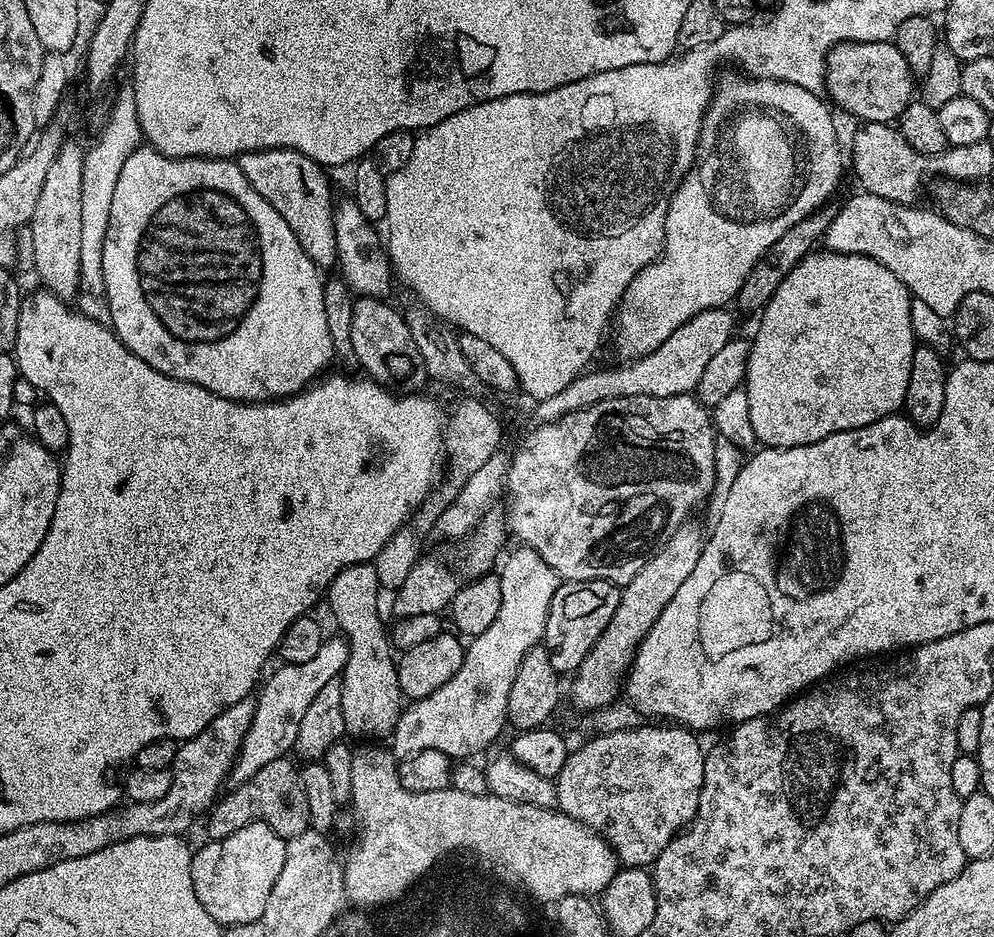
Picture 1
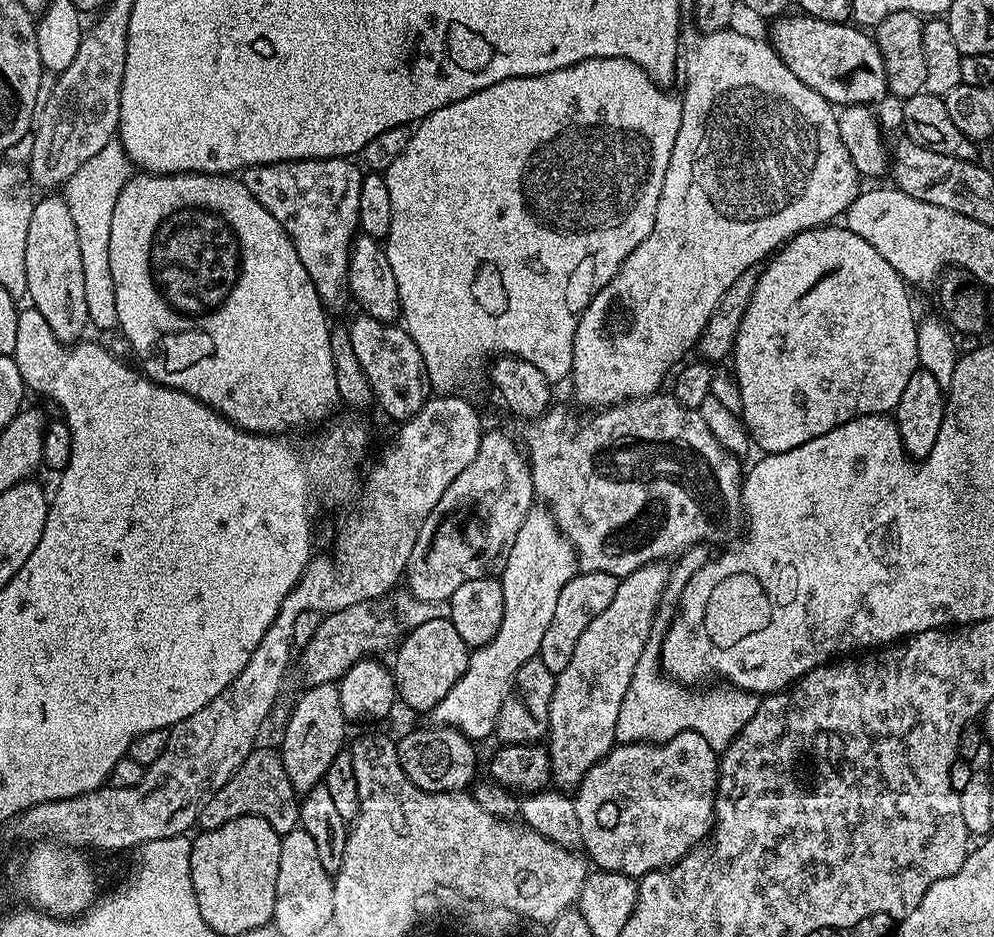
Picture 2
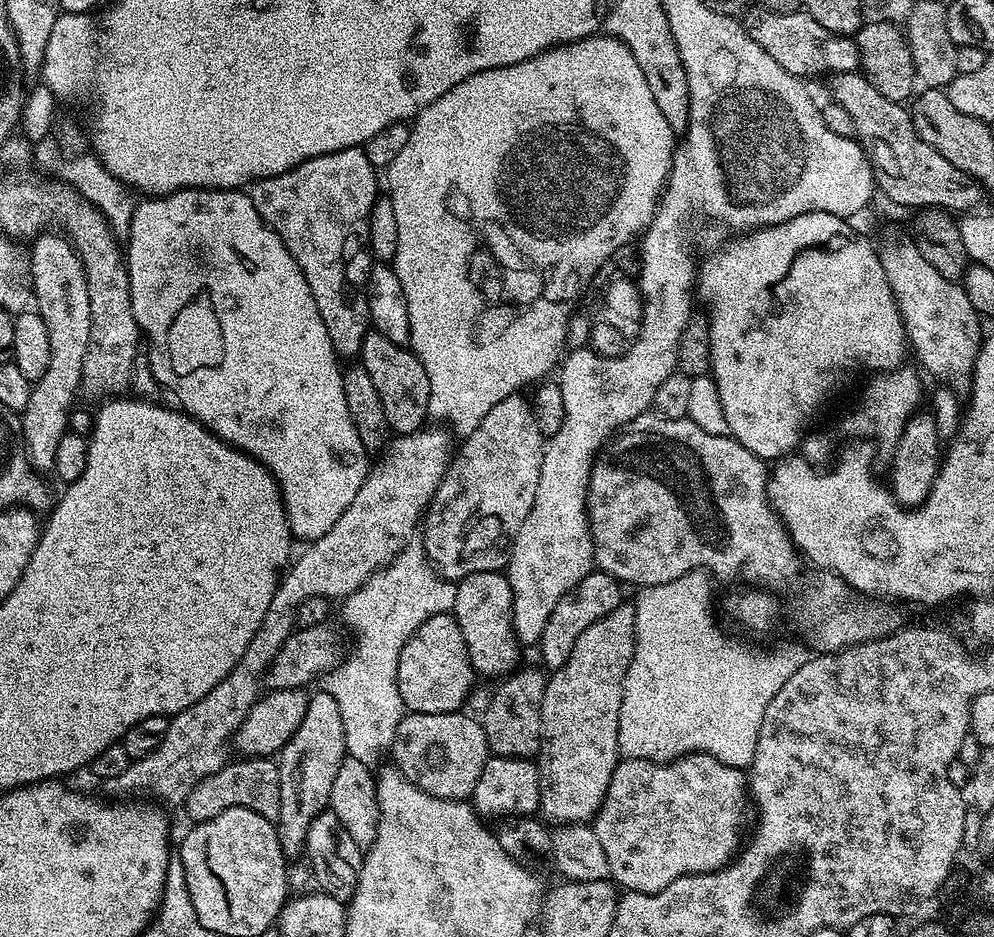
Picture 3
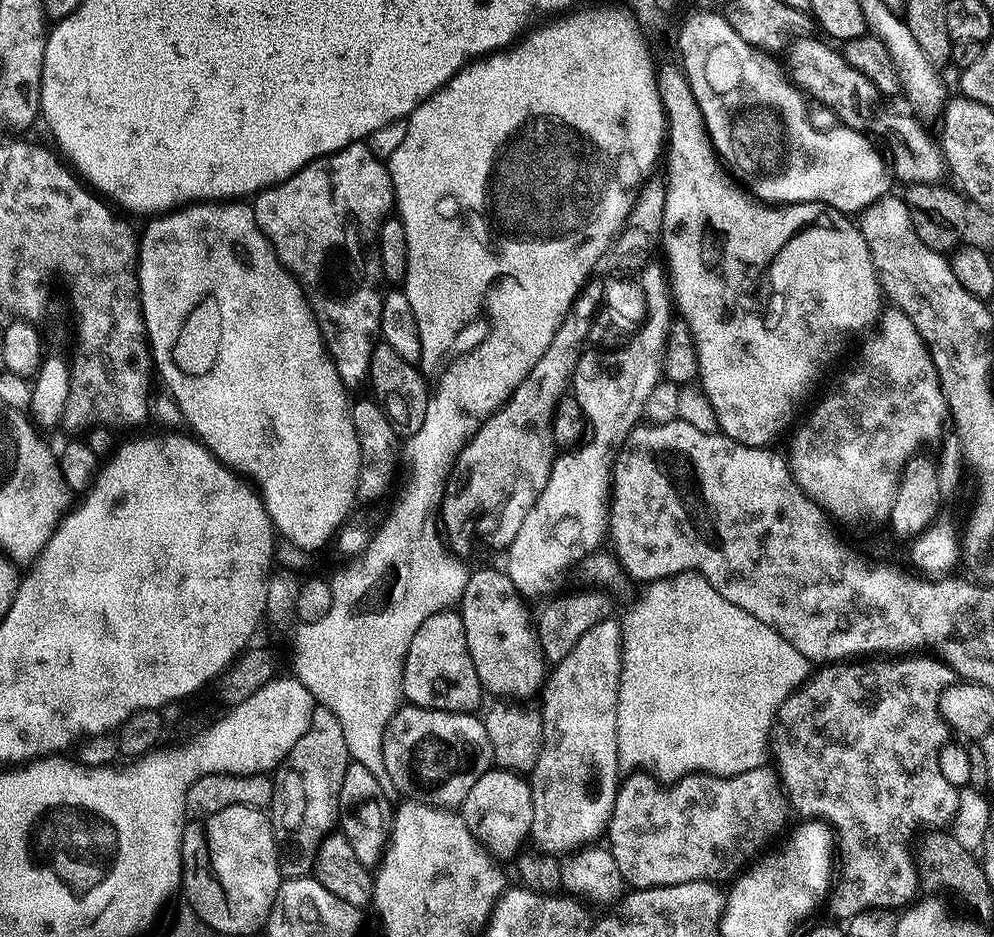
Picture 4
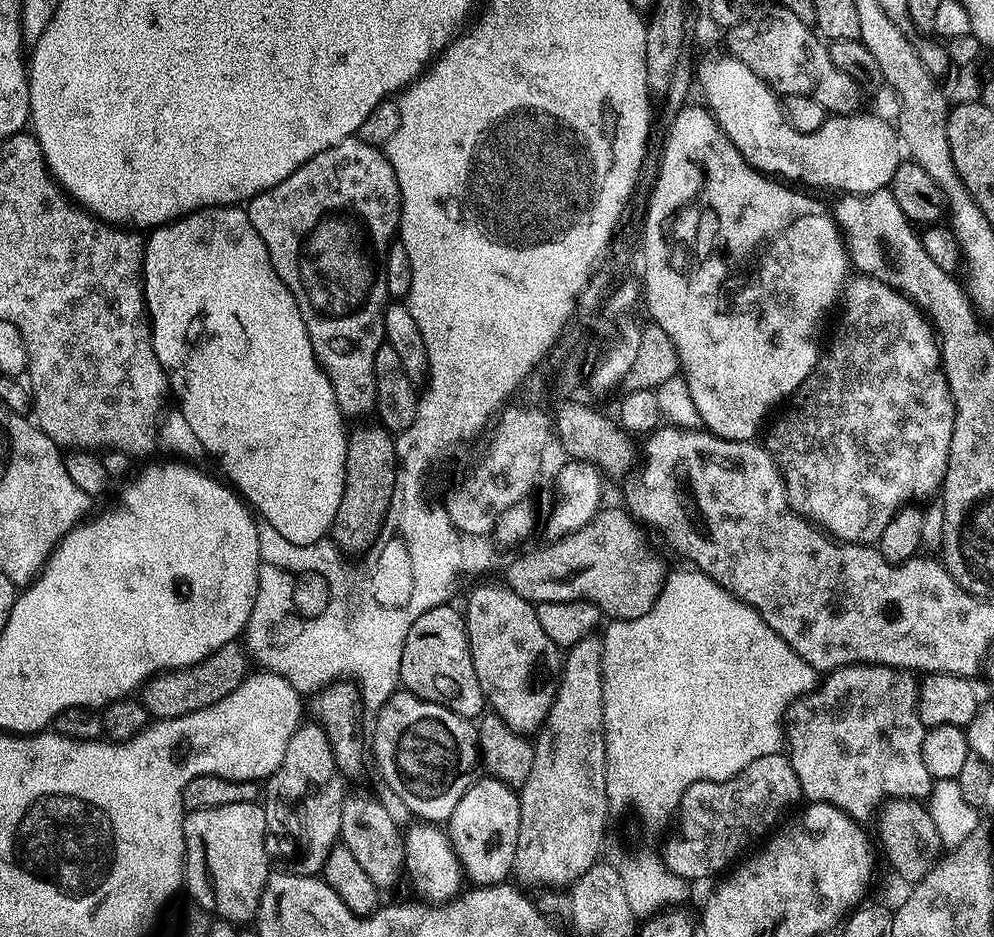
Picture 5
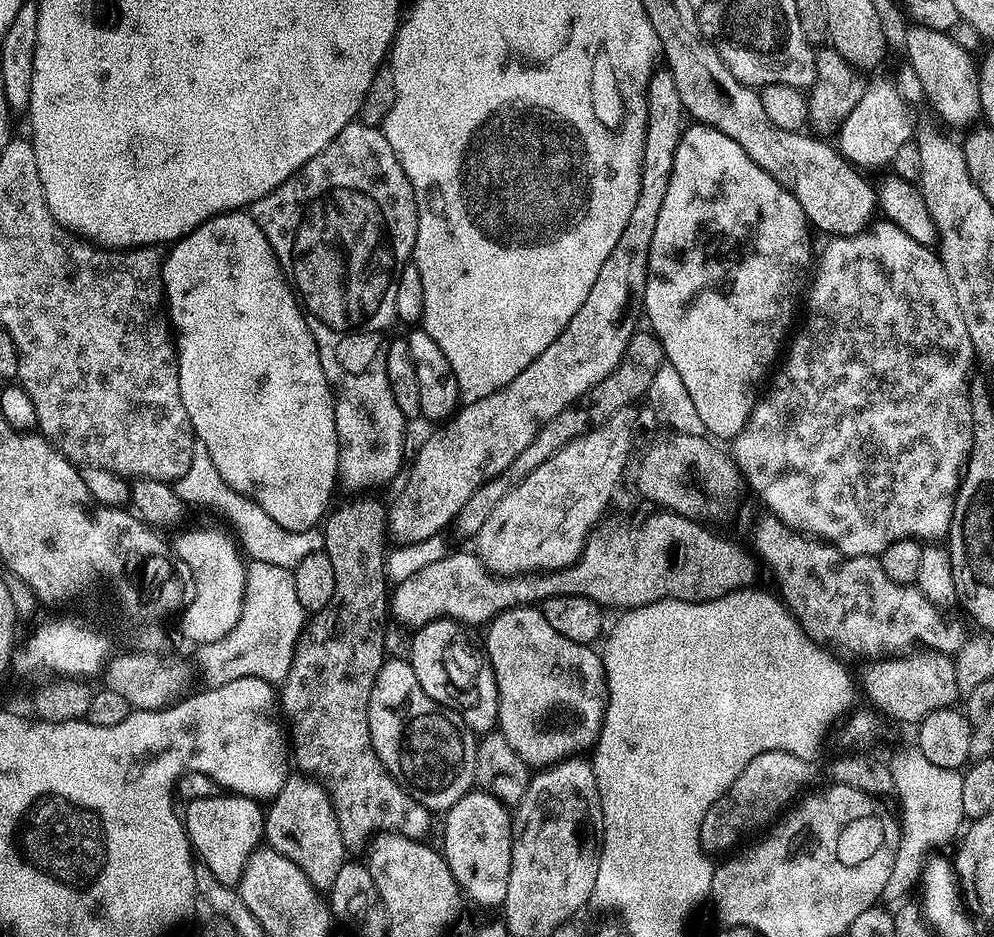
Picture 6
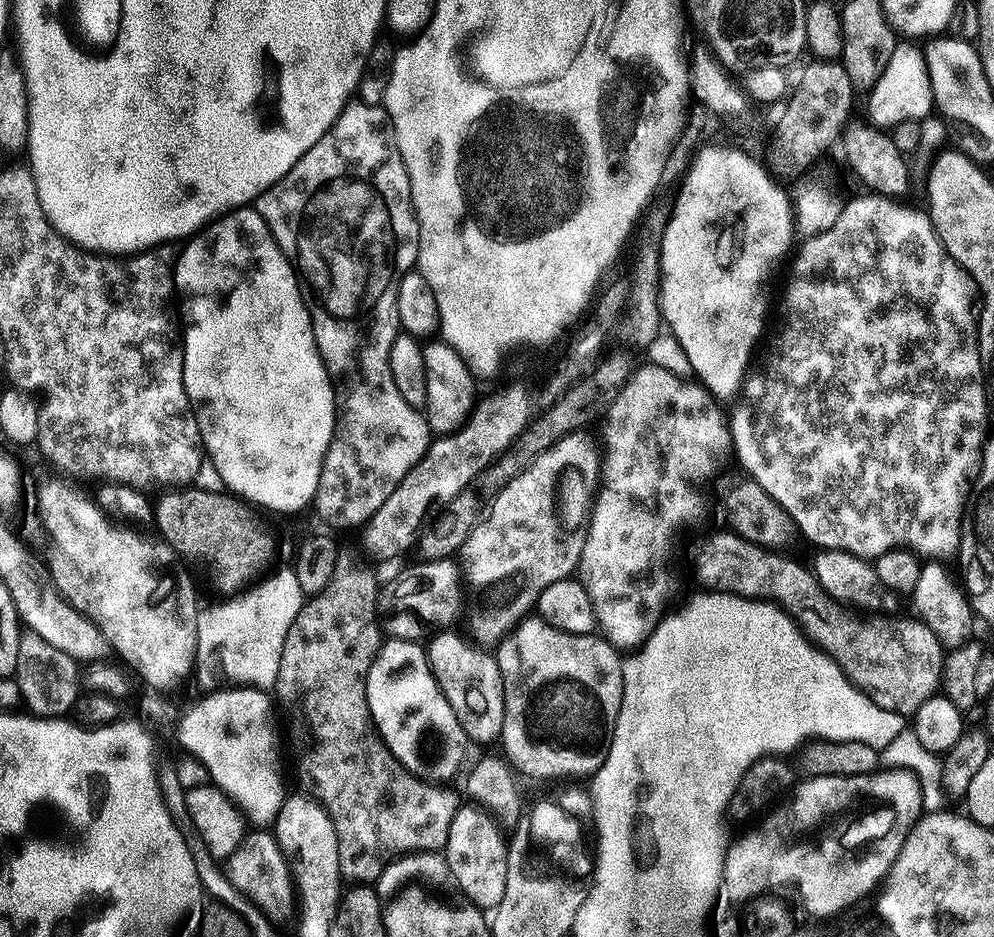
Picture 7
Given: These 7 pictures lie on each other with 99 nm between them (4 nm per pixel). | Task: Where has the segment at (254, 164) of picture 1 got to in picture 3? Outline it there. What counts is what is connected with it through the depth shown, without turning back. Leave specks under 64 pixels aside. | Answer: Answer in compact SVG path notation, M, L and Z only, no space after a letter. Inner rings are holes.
M363 147L347 148L346 150L331 152L325 156L310 158L306 162L299 164L297 168L291 168L282 174L271 176L265 180L255 181L250 188L254 210L258 210L258 214L262 214L262 218L276 231L278 238L282 238L282 242L286 246L286 250L290 250L294 262L298 262L302 274L310 286L310 294L314 294L314 302L318 302L318 314L322 314L322 322L326 326L326 334L330 334L330 342L334 346L336 355L341 358L347 358L347 356L352 356L348 358L359 357L362 342L370 330L370 321L368 318L368 275L372 269L374 257L372 247L368 245L370 242L370 222L368 219L371 218L372 208L378 199L378 193L376 193L376 176L378 176L378 169L370 162L370 158L366 158Z

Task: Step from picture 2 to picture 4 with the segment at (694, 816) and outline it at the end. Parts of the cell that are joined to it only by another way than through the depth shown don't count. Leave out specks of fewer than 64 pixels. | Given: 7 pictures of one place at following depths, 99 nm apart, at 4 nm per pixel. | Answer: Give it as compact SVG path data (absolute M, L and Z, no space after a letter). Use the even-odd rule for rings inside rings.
M761 766L733 776L683 776L667 786L661 786L647 772L636 770L619 781L612 817L606 829L606 847L614 862L618 862L625 885L633 889L661 888L663 884L681 884L691 880L728 882L765 847L763 844L771 836L785 831L788 812L788 793L777 769L772 766Z

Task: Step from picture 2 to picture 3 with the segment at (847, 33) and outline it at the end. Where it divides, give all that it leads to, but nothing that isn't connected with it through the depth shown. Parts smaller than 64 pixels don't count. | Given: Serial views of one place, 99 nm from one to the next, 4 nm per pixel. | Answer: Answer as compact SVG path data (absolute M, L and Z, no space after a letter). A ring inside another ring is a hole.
M751 12L747 13L746 27L754 42L758 42L758 46L762 46L762 50L766 50L766 54L770 54L770 58L774 58L774 62L778 62L778 66L782 66L782 70L790 75L804 78L803 76L820 76L823 72L854 72L860 68L860 51L855 39L827 32L807 12Z

